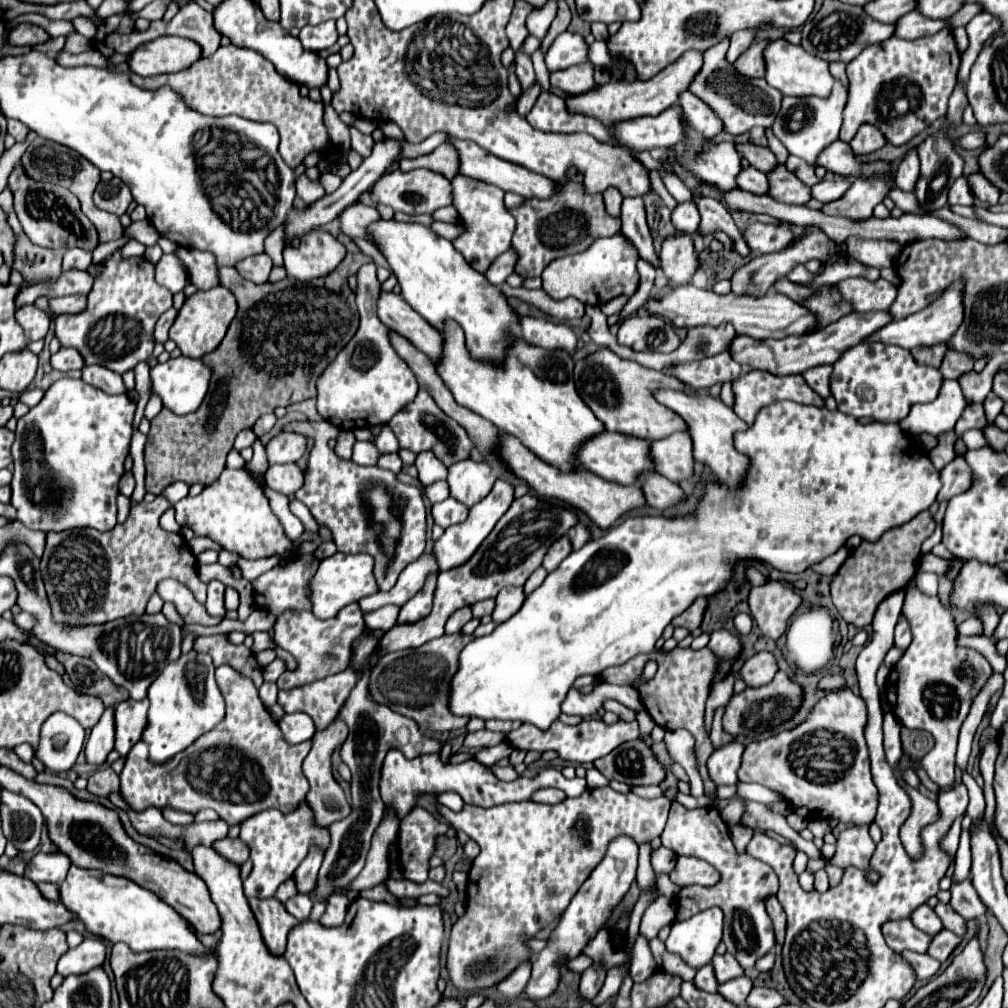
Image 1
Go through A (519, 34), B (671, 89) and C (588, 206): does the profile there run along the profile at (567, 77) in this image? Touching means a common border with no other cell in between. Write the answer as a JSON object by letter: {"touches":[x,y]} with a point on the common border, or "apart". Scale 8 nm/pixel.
{"A":"apart","B":{"touches":[583,92]},"C":"apart"}

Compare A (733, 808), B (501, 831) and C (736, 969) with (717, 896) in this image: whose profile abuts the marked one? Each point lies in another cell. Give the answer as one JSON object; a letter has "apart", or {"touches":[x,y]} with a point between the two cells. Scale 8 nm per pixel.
{"A":{"touches":[723,819]},"B":{"touches":[667,818]},"C":{"touches":[737,960]}}

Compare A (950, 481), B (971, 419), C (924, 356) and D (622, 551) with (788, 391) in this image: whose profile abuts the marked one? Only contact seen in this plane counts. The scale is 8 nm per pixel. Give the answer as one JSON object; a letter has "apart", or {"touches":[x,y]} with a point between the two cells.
{"A":"apart","B":"apart","C":"apart","D":{"touches":[786,399]}}

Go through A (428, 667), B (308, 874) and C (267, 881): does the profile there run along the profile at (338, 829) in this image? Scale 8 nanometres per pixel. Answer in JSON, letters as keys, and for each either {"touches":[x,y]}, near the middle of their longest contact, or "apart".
{"A":{"touches":[388,706]},"B":{"touches":[318,874]},"C":{"touches":[330,838]}}

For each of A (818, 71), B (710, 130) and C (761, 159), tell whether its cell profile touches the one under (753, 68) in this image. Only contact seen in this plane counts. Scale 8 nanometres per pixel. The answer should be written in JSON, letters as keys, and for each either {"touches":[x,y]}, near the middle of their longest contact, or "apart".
{"A":{"touches":[764,59]},"B":"apart","C":"apart"}

